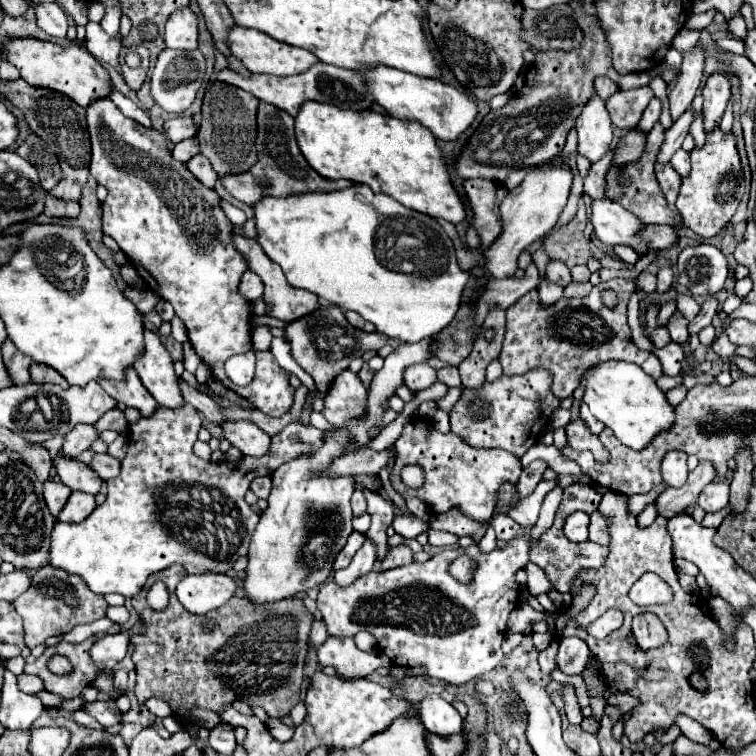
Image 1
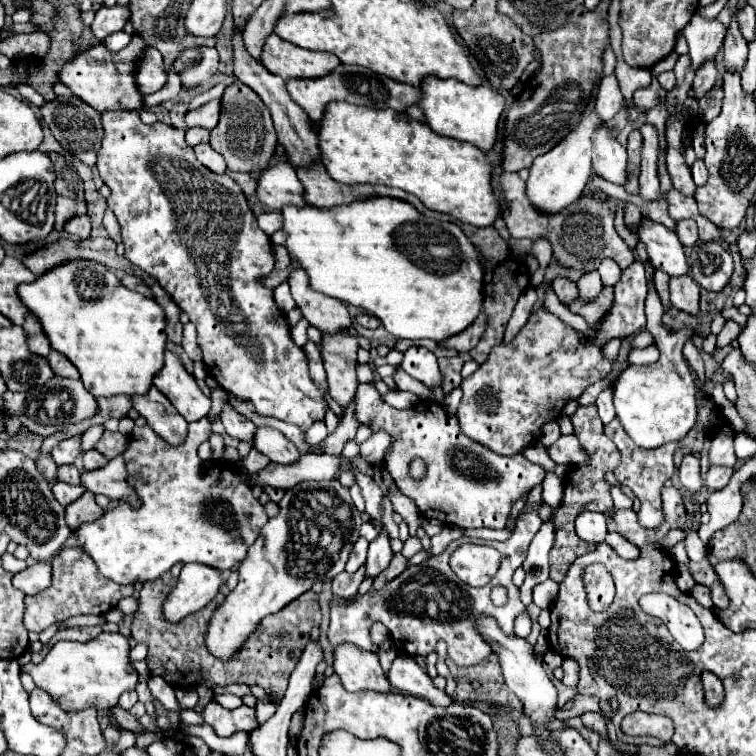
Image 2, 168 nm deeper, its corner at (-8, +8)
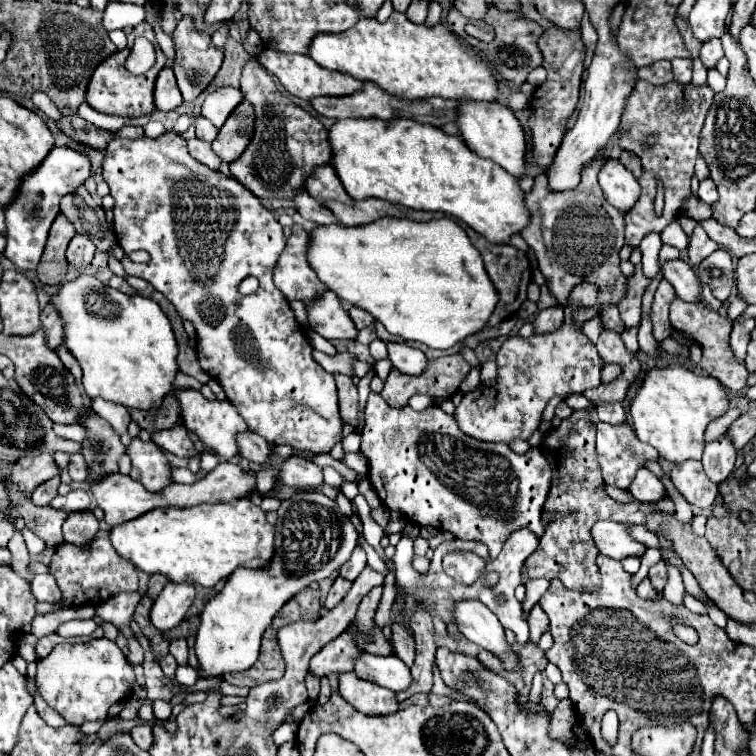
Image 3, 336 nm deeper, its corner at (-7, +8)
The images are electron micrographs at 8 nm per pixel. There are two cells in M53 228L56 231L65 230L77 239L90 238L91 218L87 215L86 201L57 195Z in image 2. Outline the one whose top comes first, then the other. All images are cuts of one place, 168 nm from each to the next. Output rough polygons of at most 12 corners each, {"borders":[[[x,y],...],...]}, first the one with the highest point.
{"borders":[[[57,195],[53,228],[62,231],[71,216],[87,213],[80,198]],[[71,216],[63,230],[77,239],[91,237],[91,218]]]}

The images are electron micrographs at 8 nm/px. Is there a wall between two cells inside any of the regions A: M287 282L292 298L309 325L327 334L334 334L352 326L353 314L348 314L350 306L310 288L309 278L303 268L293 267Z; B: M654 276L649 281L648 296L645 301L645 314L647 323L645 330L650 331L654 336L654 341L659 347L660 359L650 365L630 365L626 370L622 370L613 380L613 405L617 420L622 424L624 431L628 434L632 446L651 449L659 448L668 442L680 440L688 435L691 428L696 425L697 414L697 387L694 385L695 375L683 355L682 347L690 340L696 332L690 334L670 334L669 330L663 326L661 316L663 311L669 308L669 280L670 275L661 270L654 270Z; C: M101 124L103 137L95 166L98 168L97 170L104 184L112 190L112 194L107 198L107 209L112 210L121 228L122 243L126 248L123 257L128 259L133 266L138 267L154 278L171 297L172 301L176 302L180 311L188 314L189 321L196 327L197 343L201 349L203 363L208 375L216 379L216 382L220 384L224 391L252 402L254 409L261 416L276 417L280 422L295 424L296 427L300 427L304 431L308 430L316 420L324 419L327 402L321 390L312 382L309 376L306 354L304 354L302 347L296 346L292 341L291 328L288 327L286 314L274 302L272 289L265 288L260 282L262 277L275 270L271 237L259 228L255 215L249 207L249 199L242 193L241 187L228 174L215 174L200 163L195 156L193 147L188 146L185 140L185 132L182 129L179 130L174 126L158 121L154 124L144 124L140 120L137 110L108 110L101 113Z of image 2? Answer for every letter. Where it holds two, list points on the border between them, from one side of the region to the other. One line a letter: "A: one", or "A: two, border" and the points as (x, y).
A: one
B: two, border (652, 280), (657, 295), (664, 309)
C: one

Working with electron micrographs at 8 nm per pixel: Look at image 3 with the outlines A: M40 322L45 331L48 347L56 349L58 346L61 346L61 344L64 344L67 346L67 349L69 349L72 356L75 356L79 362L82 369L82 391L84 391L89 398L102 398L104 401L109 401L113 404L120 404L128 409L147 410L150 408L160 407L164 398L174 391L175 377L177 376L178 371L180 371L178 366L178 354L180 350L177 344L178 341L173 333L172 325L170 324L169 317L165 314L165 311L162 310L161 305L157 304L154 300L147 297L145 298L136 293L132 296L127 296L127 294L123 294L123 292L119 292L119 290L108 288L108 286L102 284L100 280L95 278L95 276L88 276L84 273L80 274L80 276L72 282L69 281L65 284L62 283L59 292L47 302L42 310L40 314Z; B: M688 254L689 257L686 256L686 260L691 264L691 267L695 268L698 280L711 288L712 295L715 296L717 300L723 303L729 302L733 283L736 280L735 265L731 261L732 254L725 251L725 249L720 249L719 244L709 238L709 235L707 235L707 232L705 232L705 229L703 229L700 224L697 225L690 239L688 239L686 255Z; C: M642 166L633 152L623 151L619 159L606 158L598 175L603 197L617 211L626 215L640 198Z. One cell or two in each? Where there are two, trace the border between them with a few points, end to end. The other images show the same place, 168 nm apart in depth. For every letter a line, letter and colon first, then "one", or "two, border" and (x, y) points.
A: two, border (48, 301), (55, 307), (61, 317), (63, 323), (62, 341), (64, 343)
B: two, border (720, 249), (713, 251), (695, 268)
C: two, border (618, 161), (629, 170), (638, 180)

